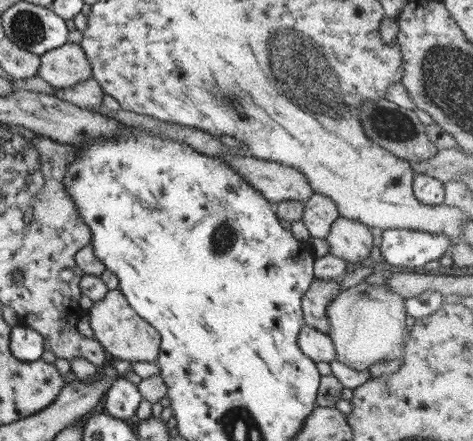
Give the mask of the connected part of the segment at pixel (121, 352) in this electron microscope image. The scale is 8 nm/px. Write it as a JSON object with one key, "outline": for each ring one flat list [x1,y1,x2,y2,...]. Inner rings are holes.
{"outline":[[119,289,108,290,106,296,94,302,87,311,89,323,94,331,94,339,101,343,103,349,112,358,126,359,129,362,155,362,160,350,159,332,145,321,129,305,124,293]]}

